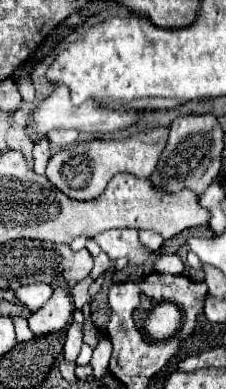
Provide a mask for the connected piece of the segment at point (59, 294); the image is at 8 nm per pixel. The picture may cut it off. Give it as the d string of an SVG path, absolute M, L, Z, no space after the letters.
M55 288L51 300L29 316L29 330L35 338L61 332L73 316L73 302L65 288Z

